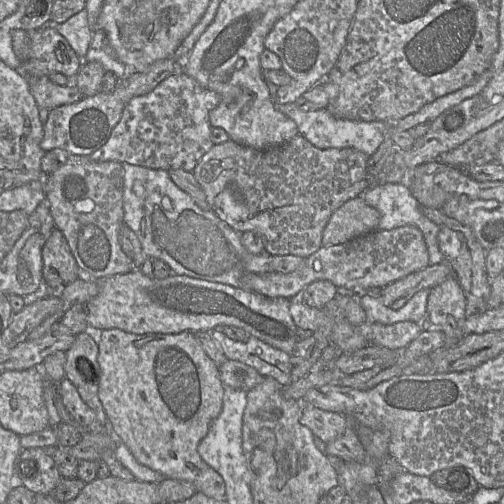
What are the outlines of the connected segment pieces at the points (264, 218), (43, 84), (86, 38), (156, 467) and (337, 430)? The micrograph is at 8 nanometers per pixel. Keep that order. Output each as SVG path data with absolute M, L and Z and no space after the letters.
M299 132L286 143L263 150L233 140L214 145L192 174L205 192L211 210L221 220L240 233L258 233L264 240L266 252L272 256L295 255L305 259L322 247L323 231L334 211L371 186L368 159L369 156L353 148L316 148Z
M48 77L29 79L31 93L39 108L50 111L63 105L76 103L84 98L76 85L60 86Z
M87 9L73 15L63 23L55 24L55 28L68 41L78 57L84 60L93 38Z
M117 328L92 333L98 336L98 396L115 438L127 446L140 464L165 478L190 482L197 492L215 500L226 500L222 476L206 464L197 451L199 443L222 410L224 385L219 366L205 353L194 334L190 331L179 334L133 334Z
M308 404L303 405L300 422L326 443L337 439L349 427L348 417Z

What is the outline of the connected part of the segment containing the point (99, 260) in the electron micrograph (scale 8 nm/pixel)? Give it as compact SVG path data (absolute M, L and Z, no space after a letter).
M70 155L56 171L44 175L45 198L50 203L55 227L63 232L81 273L93 279L136 269L119 241L124 224L123 178L122 163L95 162L79 155Z

